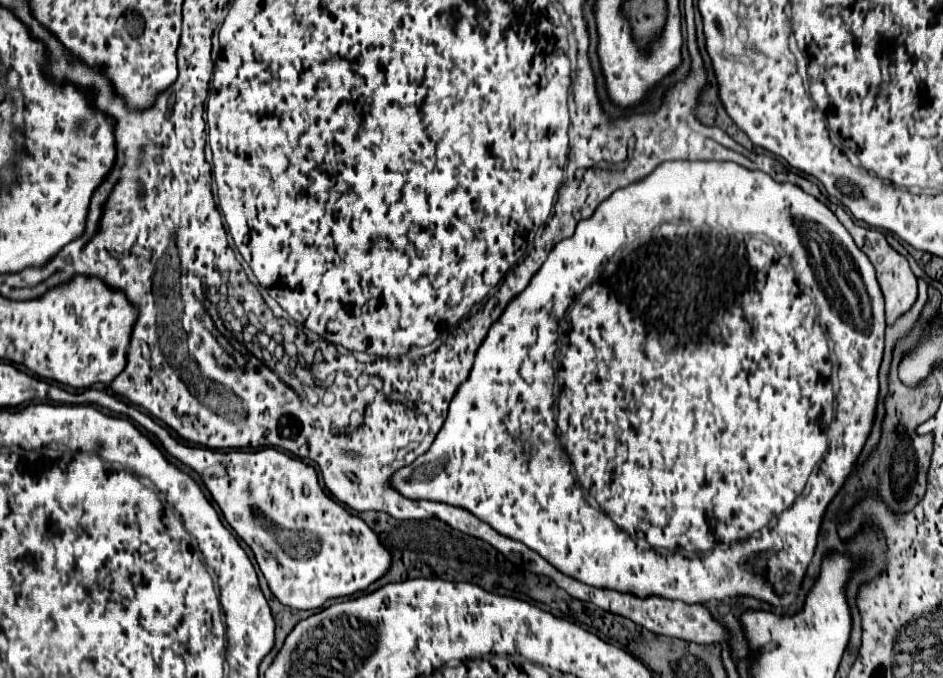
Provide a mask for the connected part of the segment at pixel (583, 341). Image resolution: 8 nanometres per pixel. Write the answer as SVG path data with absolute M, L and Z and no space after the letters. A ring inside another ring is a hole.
M668 161L668 163L664 163L664 165L658 165L658 167L656 167L656 169L654 169L654 171L652 171L652 173L650 173L650 175L648 175L648 177L646 177L646 179L642 179L642 181L636 181L636 183L632 183L632 185L628 185L628 187L624 187L624 189L618 189L618 191L616 191L616 193L612 193L612 197L608 197L608 199L606 199L606 201L604 201L604 203L600 203L600 205L598 205L598 209L596 209L596 211L594 211L594 215L592 215L592 217L588 217L588 219L586 219L586 221L580 221L580 223L578 223L578 225L576 225L576 233L574 233L574 235L572 235L572 237L570 237L570 239L564 239L564 241L560 241L560 243L558 243L558 245L556 245L556 247L554 247L554 249L552 249L552 251L550 251L550 255L548 255L548 259L546 259L546 261L544 261L544 265L542 265L542 267L540 267L540 269L538 269L538 273L536 273L536 275L534 275L534 277L532 277L532 279L530 279L530 283L528 283L528 289L524 289L524 293L520 293L520 295L518 295L518 297L516 297L516 299L512 299L512 301L510 301L510 303L508 303L508 309L504 309L504 313L502 313L502 317L500 317L500 321L496 321L496 325L492 325L492 329L490 329L490 331L488 331L488 335L486 335L486 339L484 339L484 341L482 341L482 345L480 345L480 349L478 349L478 353L476 353L476 361L474 361L474 367L472 367L472 371L470 371L470 377L468 377L468 379L466 379L466 381L464 381L464 383L462 383L462 385L460 385L460 389L458 389L458 391L456 391L456 395L454 395L454 399L452 399L452 403L450 403L450 411L448 411L448 419L446 419L446 423L444 423L444 427L442 427L442 429L440 429L440 433L438 433L438 437L436 437L436 441L434 441L434 443L432 443L432 447L430 447L430 449L428 449L428 451L426 451L426 453L424 453L424 455L420 455L420 457L418 457L418 459L416 459L416 461L414 461L414 463L410 463L410 465L406 465L406 467L404 467L404 469L398 469L398 471L396 471L396 473L394 473L394 475L392 475L392 477L390 477L390 485L392 485L392 489L396 489L396 491L398 491L398 493L400 493L400 495L402 495L402 497L408 497L408 499L430 499L430 501L442 501L442 503L450 503L450 505L456 505L456 507L464 507L464 509L468 509L468 511L470 511L470 513L474 513L474 515L476 515L476 517L478 517L478 519L482 519L482 521L486 521L486 523L488 523L488 525L492 525L492 527L494 527L494 529L496 529L496 531L498 531L498 533L502 533L502 535L506 535L506 537L510 537L510 539L516 539L516 541L522 541L522 543L524 543L524 545L528 545L528 547L530 547L530 549L534 549L534 551L536 551L536 553L540 553L540 555L542 555L542 557L544 557L544 559L546 559L546 561L550 561L550 563L552 563L552 565L554 565L554 567L556 567L556 569L558 569L558 571L562 571L562 573L566 573L566 575L570 575L570 577L574 577L574 579L578 579L578 581L582 581L582 583L588 583L588 585L592 585L592 587L606 587L606 589L618 589L618 591L622 591L622 593L636 593L636 595L640 595L640 597L648 597L648 595L652 595L652 593L656 593L656 595L660 595L660 597L670 597L670 599L680 599L680 601L684 601L684 603L702 603L702 601L712 601L712 599L718 599L718 601L722 601L722 599L726 599L726 597L732 597L732 595L748 595L748 597L756 597L756 599L760 599L760 601L766 601L766 603L770 603L770 605L774 605L774 608L776 608L776 609L777 609L777 608L783 608L783 607L786 607L786 606L788 606L788 605L790 605L790 604L792 604L792 599L794 599L794 597L796 597L796 595L797 595L797 593L798 593L798 591L799 591L799 590L800 590L800 587L801 587L801 584L802 584L802 581L803 581L803 579L804 579L804 573L806 573L806 567L808 567L808 563L810 563L810 557L812 557L812 555L814 555L814 549L816 549L816 537L818 537L818 525L820 525L820 521L822 521L822 515L824 515L824 511L826 511L826 505L828 505L828 503L830 503L830 501L832 501L832 497L834 497L834 495L836 495L836 493L838 493L838 491L840 491L840 487L842 487L842 485L844 485L844 481L846 481L846 477L848 477L848 473L850 473L850 469L852 469L852 465L854 465L854 461L856 461L856 459L858 459L858 455L860 455L860 451L862 451L862 447L864 447L864 443L866 443L866 439L868 439L868 433L870 433L870 429L872 429L872 421L874 421L874 411L876 411L876 401L878 401L878 389L880 389L880 387L878 387L878 369L880 369L880 363L882 363L882 353L884 353L884 327L886 327L886 321L884 321L884 299L882 299L882 295L880 295L880 287L878 287L878 281L876 281L876 275L874 275L874 267L872 267L872 263L870 263L870 261L868 261L868 257L866 257L866 255L864 255L864 253L862 253L862 251L860 251L860 249L858 249L858 247L856 247L856 243L854 243L854 241L852 241L852 237L850 237L850 235L848 235L848 231L846 231L846 229L844 229L844 225L842 225L842 223L840 223L840 221L838 221L838 219L836 219L836 215L834 215L834 213L832 213L832 211L830 211L830 209L828 209L828 207L826 207L826 205L824 205L824 203L820 203L820 201L818 201L818 199L816 199L816 197L812 197L812 195L808 195L808 193L804 193L804 191L802 191L802 189L800 189L800 187L796 187L796 185L792 185L792 183L776 183L776 181L774 181L774 179L772 179L772 177L770 177L770 175L766 175L766 173L762 173L762 171L750 171L750 169L746 169L746 167L740 167L740 165L736 165L736 163L716 163L716 161L672 161L672 163L670 163L670 161ZM708 181L712 181L712 183L716 183L716 187L712 187L712 189L714 189L714 191L718 191L718 195L712 195L712 199L714 199L714 197L716 197L716 199L744 199L744 197L746 197L746 199L756 199L756 201L748 201L748 205L740 205L740 201L732 201L732 205L724 205L724 209L714 209L714 213L712 213L712 215L708 215L708 213L704 213L704 215L700 215L700 201L702 201L702 197L704 197L704 199L708 199L708 197L710 197L710 195L708 195L708 193L710 193L710 191L708 191L708 187L706 187L706 183L708 183ZM750 233L766 233L766 235L768 235L768 237L772 237L772 239L770 239L770 241L768 241L768 243L766 243L766 241L764 241L764 239L760 239L760 237L756 237L756 235L750 235ZM568 307L570 307L570 311L568 311L568 321L570 321L570 329L568 329L568 331L566 331L566 335L564 335L564 339L562 339L562 347L560 347L560 351L558 351L558 355L556 355L556 359L558 359L558 361L560 361L560 369L558 369L558 373L556 373L556 370L555 370L555 369L554 369L554 367L553 367L553 361L554 361L554 353L556 353L556 339L558 339L558 327L560 327L560 319L562 319L562 317L564 317L564 315L566 315L566 309L568 309ZM640 333L644 333L644 359L642 359L642 361L640 361ZM828 339L832 339L832 341L834 341L834 357L836 357L836 361L838 361L838 393L836 393L836 411L838 411L838 413L834 413L834 405L832 405L832 403L834 403L834 391L832 391L832 383L830 383L830 373L832 373L832 369L830 369L830 351L828 351ZM555 373L556 373L556 375L558 375L558 381L560 381L560 385L562 385L562 393L560 393L560 399L558 399L558 417L556 417L556 406L555 406L555 405L556 405L556 401L557 401L557 397L556 397L556 395L555 395L555 392L554 392L554 390L553 390L553 389L554 389L554 384L555 384L555 380L556 380L556 379L555 379ZM580 485L582 485L582 487L584 487L584 489L586 489L586 491L588 491L588 493L590 493L590 495L592 495L592 497L596 497L596 501L598 501L598 503L599 503L599 505L600 505L600 509L596 509L596 507L592 507L592 505L590 505L590 503L588 503L588 499L586 499L586 495L584 495L584 489L580 489ZM776 515L780 515L780 516L779 516L779 521L774 521L774 525L770 525L770 527L772 527L772 533L770 533L770 537L772 537L772 539L774 539L774 543L768 543L768 545L764 545L764 547L762 547L762 549L764 549L764 551L760 551L760 557L758 557L758 555L756 555L756 557L754 557L754 559L752 559L752 557L750 557L750 559L748 559L748 561L752 561L752 563L756 563L756 569L758 569L758 571L760 571L760 569L762 569L762 571L764 571L764 569L766 569L766 571L768 571L768 577L770 577L770 581L772 581L772 583L774 583L774 585L772 585L772 583L770 583L770 581L766 581L766 579L764 579L764 577L760 577L760 575L754 575L754 577L756 577L756 579L748 579L748 581L746 581L746 577L744 577L744 575L746 575L746 573L740 573L740 575L736 575L736 573L734 573L734 575L732 575L732 573L722 573L722 557L718 557L718 555L716 555L716 553L706 553L706 551L708 551L708 549L714 549L714 547L712 547L712 545L720 545L720 543L730 543L730 545L732 545L732 543L736 543L736 541L742 541L742 539L748 539L748 537L750 537L750 535L752 535L752 533L756 533L756 531L760 531L760 529L762 529L762 527L764 527L764 525L768 525L768 521L770 521L770 519L772 519L772 517L776 517ZM686 551L690 551L690 553L696 553L696 555L698 555L698 553L702 553L702 555L700 555L700 557L694 557L694 559L688 559L688 557L684 557L684 555L682 555L682 553L686 553Z

